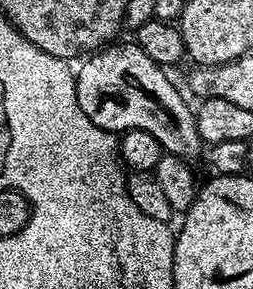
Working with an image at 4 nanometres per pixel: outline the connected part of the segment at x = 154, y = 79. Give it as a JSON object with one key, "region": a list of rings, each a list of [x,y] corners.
{"region":[[[128,41],[122,45],[119,43],[105,46],[99,51],[87,56],[76,71],[76,92],[78,103],[86,117],[98,125],[103,131],[120,135],[125,131],[142,129],[148,132],[164,151],[168,152],[168,135],[184,135],[184,131],[192,131],[192,135],[200,135],[196,127],[196,115],[192,105],[188,105],[177,87],[170,81],[165,68],[160,67],[156,62],[151,61],[146,53],[142,52],[140,46],[134,41]]]}

